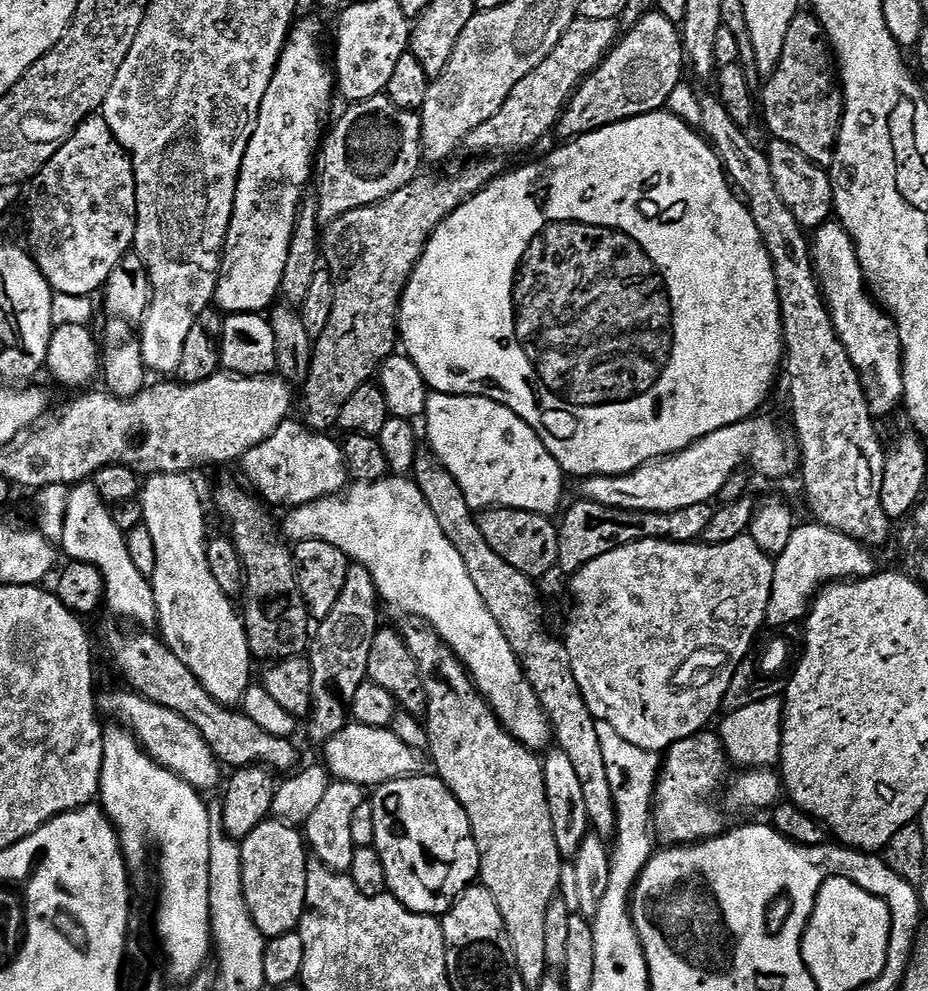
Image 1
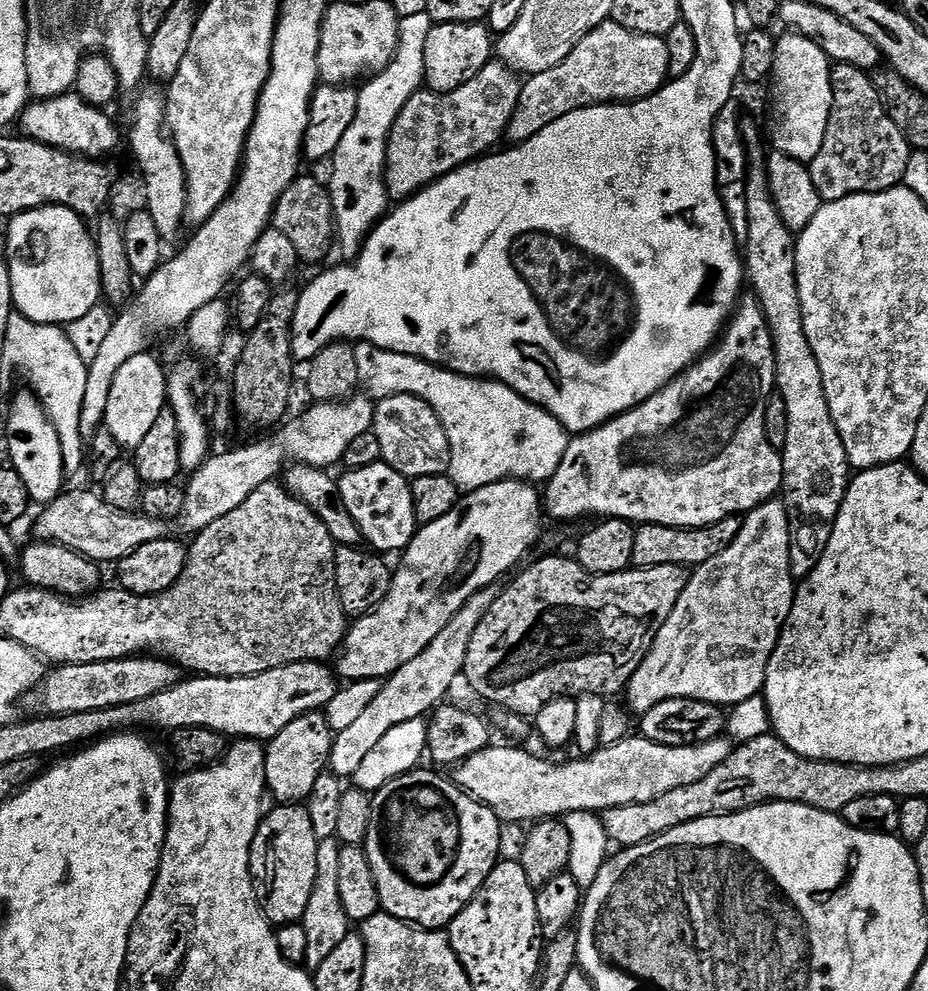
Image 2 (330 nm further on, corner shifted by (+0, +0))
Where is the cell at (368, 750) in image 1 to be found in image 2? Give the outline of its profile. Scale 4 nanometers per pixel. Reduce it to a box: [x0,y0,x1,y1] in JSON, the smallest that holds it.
[454,738,734,825]

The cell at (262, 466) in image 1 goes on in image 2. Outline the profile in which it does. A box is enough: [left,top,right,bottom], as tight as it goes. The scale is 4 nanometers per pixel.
[338,462,418,553]

